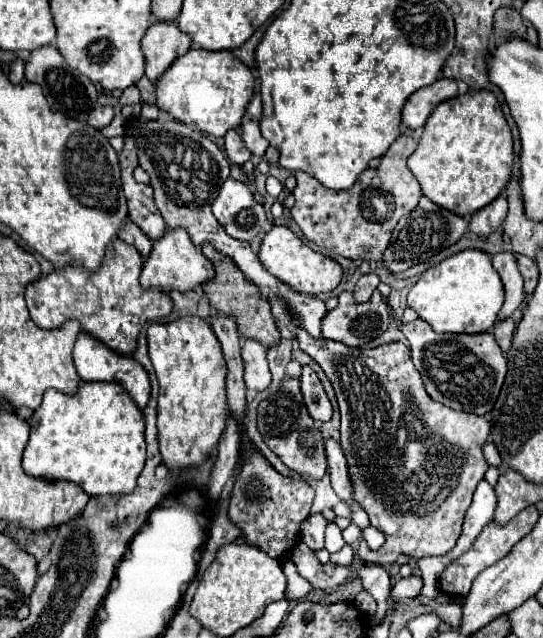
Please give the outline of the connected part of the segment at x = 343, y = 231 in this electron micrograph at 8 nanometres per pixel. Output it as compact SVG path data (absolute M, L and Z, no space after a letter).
M399 135L383 155L381 165L377 169L365 169L361 177L343 191L331 191L323 187L315 177L303 171L295 171L293 175L297 179L297 187L293 191L295 207L291 209L291 215L301 227L305 239L347 259L383 263L383 253L389 247L397 221L411 213L421 197L421 187L407 167L407 159L415 147L417 143L411 137Z

